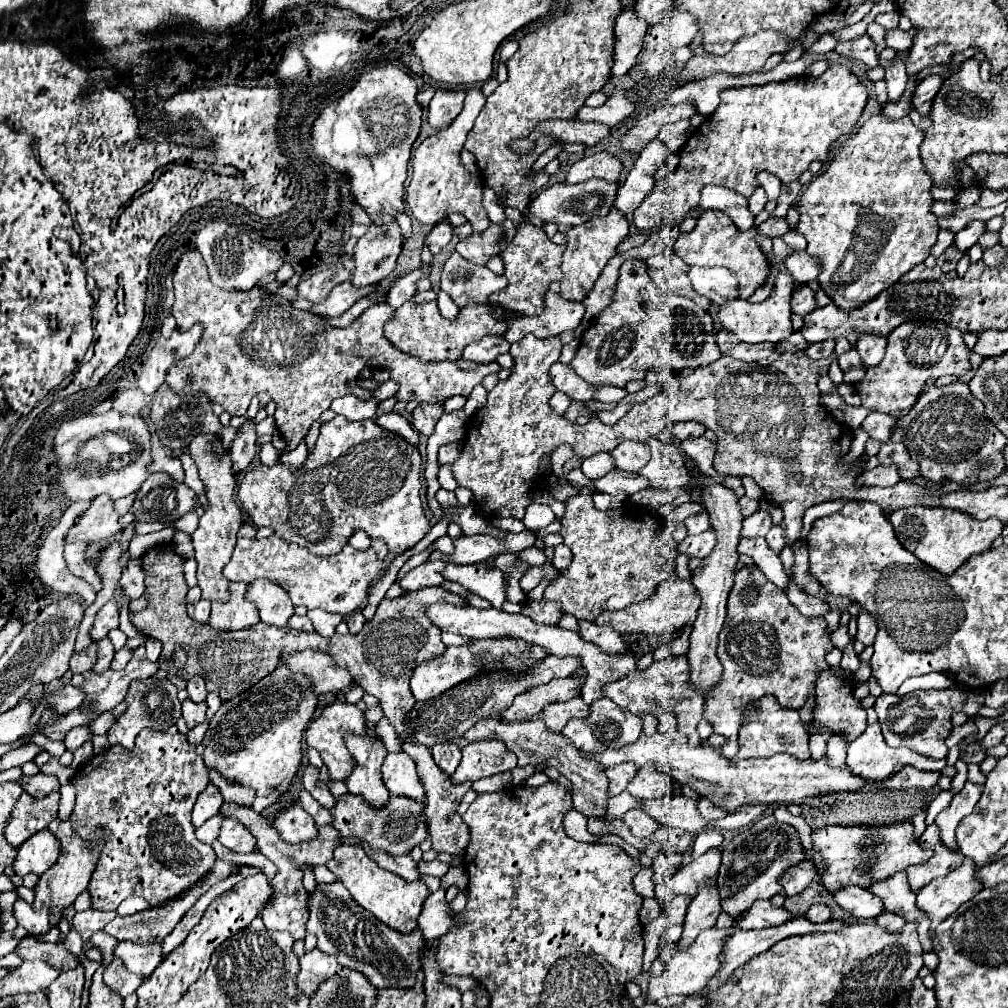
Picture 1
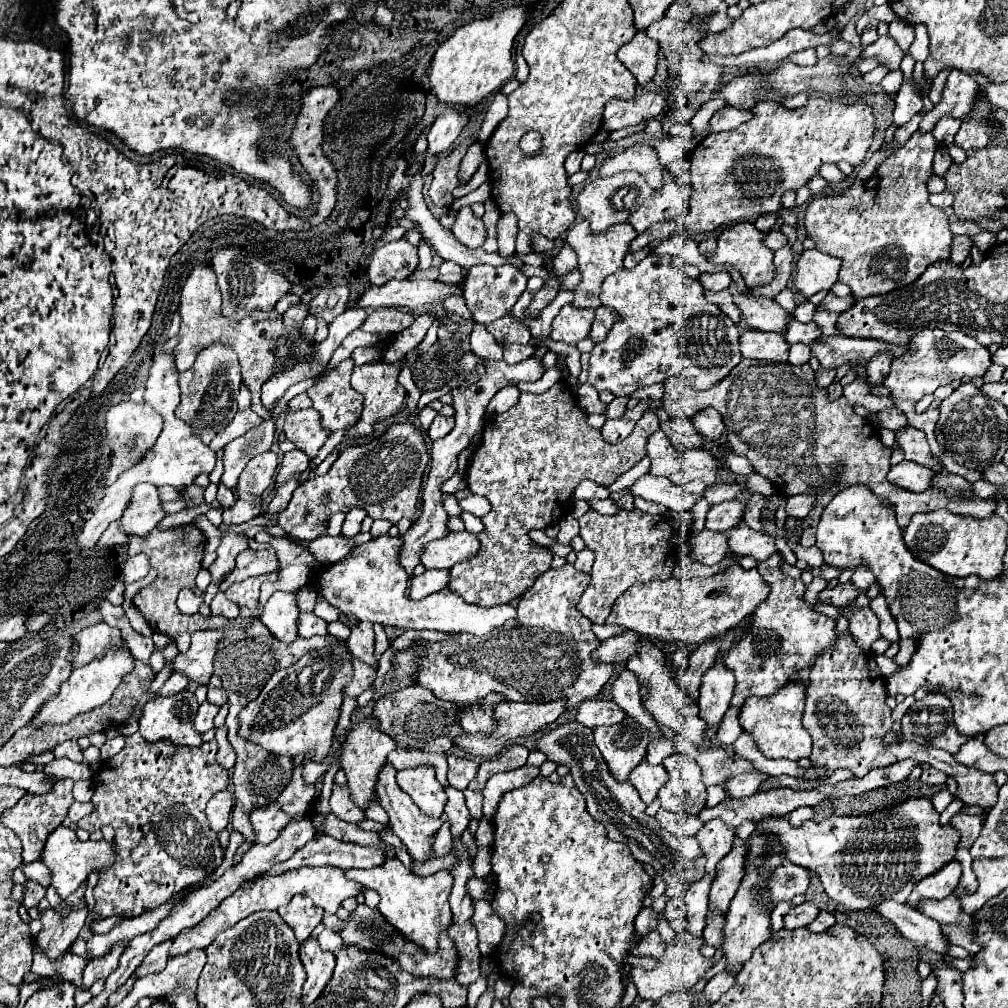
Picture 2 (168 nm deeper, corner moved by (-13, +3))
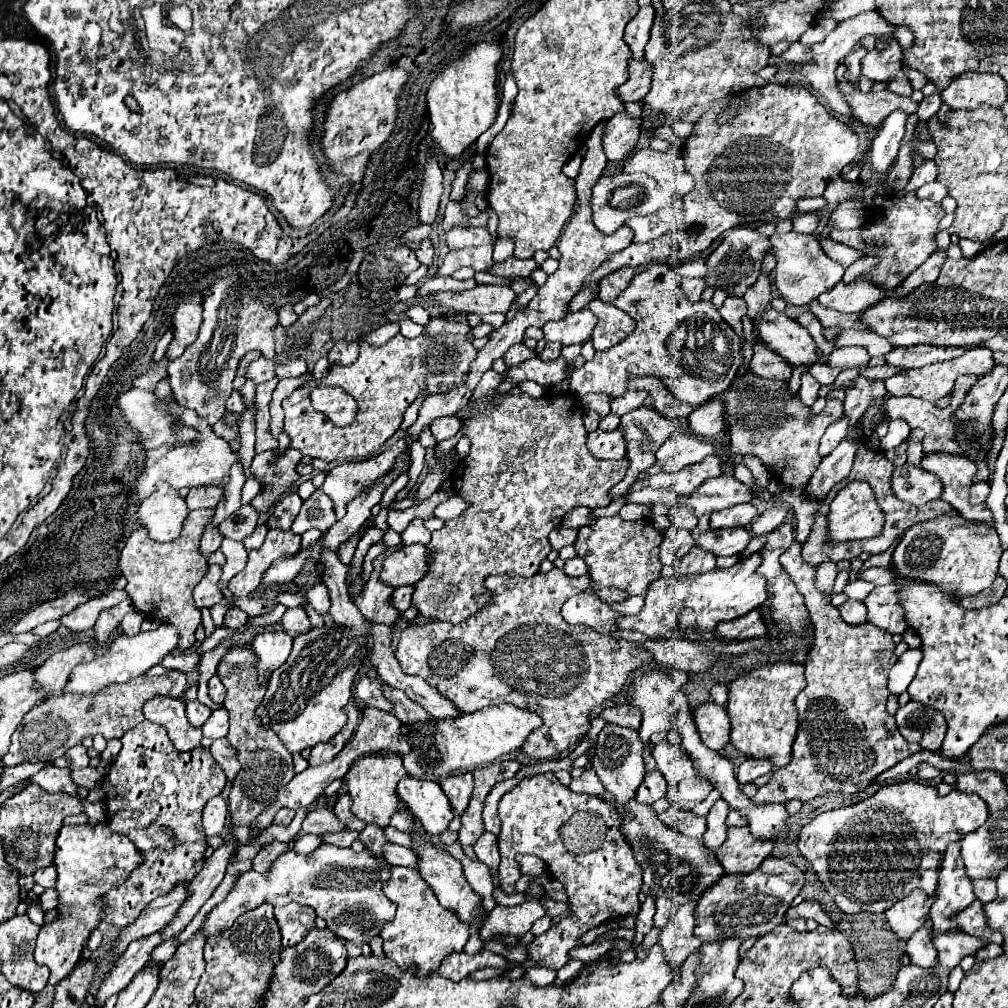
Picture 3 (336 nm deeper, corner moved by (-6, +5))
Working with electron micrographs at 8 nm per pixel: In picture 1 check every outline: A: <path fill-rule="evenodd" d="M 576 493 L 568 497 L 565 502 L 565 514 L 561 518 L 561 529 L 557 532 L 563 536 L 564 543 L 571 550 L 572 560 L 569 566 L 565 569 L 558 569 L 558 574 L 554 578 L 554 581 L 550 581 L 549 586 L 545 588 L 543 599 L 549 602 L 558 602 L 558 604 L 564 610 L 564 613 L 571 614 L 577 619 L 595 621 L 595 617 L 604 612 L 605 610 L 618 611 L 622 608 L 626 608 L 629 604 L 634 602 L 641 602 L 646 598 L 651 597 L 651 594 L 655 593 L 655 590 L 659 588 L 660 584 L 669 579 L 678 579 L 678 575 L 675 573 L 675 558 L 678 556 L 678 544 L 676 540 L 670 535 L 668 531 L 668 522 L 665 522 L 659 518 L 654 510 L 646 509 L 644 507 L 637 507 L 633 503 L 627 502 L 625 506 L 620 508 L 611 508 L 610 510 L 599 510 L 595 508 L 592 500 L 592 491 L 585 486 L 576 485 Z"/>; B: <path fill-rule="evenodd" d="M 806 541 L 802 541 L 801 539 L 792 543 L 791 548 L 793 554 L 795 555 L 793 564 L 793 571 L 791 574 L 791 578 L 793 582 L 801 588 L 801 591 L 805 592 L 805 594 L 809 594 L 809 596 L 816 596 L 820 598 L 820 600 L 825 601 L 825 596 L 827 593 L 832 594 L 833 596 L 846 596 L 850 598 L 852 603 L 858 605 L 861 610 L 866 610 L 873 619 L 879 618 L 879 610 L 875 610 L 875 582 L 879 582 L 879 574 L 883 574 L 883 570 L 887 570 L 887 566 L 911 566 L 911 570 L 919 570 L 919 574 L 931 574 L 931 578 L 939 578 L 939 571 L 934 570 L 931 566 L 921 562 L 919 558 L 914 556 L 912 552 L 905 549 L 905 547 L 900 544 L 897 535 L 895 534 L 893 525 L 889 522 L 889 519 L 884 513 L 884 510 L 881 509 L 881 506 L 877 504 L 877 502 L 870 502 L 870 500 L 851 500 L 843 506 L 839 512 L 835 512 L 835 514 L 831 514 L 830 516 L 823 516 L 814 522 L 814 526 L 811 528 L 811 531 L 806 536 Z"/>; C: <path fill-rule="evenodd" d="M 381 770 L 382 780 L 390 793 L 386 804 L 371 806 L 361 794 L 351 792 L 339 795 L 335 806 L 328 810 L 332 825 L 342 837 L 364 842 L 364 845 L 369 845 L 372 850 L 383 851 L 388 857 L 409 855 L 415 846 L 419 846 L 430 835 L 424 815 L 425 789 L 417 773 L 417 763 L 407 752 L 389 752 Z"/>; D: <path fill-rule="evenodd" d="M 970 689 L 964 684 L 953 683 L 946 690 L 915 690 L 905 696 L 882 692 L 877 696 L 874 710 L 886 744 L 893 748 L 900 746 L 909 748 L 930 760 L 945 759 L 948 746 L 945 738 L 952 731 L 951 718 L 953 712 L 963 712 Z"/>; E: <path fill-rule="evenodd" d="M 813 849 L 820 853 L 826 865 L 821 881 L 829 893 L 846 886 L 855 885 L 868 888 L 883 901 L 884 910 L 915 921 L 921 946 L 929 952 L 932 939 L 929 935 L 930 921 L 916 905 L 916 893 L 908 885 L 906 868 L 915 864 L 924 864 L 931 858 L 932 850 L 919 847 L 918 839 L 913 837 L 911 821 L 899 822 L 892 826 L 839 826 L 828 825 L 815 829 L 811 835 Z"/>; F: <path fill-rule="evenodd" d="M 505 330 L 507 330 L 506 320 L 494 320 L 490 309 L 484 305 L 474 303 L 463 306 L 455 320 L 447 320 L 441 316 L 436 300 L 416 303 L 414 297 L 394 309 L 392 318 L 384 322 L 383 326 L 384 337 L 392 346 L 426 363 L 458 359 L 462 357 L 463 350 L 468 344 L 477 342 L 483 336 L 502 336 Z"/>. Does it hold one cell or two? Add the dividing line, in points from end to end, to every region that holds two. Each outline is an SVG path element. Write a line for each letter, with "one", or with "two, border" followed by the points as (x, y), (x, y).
A: one
B: two, border (806, 541), (809, 571), (827, 592)
C: two, border (390, 794), (401, 793), (404, 796), (423, 802)
D: one
E: two, border (905, 870), (902, 869), (881, 879), (874, 880), (868, 886), (868, 889)
F: one

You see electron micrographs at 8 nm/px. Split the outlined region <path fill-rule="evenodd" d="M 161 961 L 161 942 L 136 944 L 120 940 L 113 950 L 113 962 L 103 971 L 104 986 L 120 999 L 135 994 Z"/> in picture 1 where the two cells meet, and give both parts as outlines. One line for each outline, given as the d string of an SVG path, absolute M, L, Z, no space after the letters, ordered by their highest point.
M120 940L113 950L113 960L123 962L124 969L146 979L161 964L161 942L136 944Z
M113 960L103 971L104 986L110 989L111 993L118 995L120 999L135 994L141 983L145 981L138 974L124 969L123 962Z

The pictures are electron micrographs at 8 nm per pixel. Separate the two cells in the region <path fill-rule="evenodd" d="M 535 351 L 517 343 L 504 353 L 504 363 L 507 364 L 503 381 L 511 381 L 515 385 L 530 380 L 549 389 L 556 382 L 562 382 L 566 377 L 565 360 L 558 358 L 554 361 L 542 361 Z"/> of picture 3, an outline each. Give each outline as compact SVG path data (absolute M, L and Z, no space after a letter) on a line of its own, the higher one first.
M523 342L517 343L509 347L509 350L504 353L504 363L506 363L507 366L520 365L523 361L527 361L536 356L535 353L535 351L525 347Z
M534 356L520 365L507 366L503 381L511 381L515 385L530 380L549 389L556 382L562 382L566 377L565 360L558 358L554 361L542 361Z

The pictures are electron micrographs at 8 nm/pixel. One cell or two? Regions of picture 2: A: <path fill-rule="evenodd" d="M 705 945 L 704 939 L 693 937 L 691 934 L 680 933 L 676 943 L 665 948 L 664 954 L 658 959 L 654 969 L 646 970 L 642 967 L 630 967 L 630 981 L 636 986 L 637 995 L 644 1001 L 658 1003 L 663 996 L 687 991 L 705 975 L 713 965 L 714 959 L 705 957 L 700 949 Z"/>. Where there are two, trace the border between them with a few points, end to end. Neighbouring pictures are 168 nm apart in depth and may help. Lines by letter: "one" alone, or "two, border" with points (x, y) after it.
A: one

